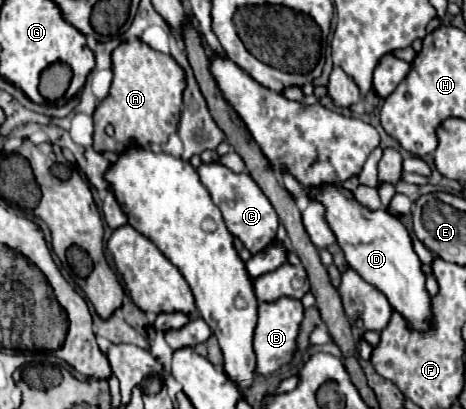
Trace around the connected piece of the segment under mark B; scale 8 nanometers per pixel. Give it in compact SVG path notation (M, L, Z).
M279 298L277 302L259 304L259 320L253 334L253 350L257 356L255 374L271 376L281 366L289 364L297 352L297 336L303 320L303 304L295 298Z

